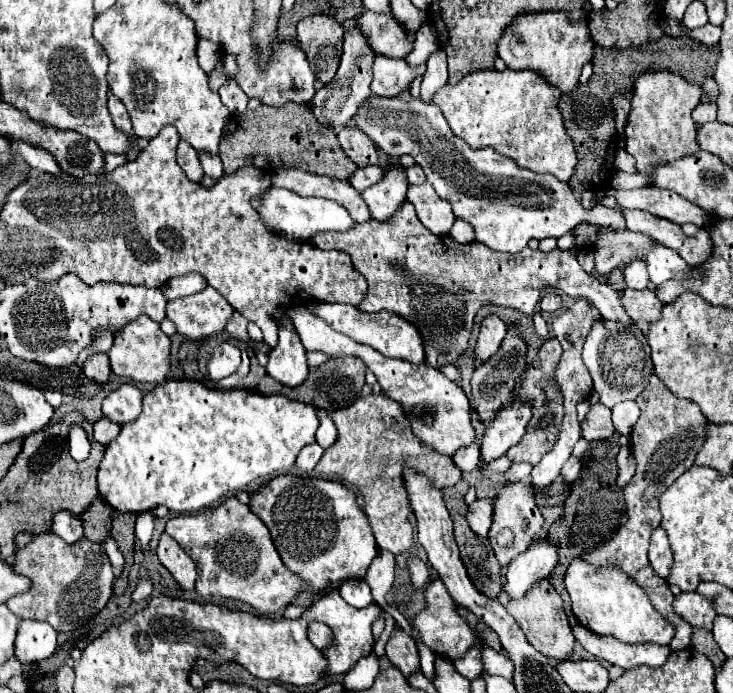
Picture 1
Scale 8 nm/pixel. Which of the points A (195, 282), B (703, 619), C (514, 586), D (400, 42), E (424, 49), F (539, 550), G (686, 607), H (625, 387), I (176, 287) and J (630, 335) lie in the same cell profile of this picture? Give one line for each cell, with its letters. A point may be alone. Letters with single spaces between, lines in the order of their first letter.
A I
B G
C F
D
E
H J

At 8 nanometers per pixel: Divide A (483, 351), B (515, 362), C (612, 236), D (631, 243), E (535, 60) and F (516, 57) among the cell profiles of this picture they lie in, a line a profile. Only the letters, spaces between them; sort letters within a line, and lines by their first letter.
A
B
C D
E F

